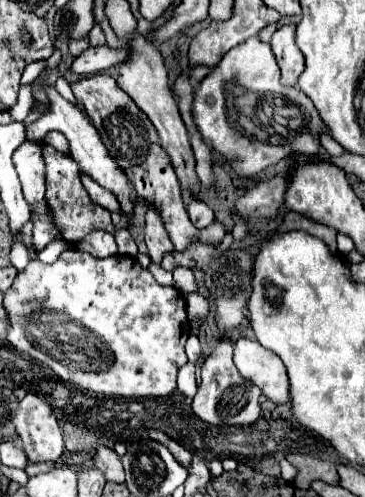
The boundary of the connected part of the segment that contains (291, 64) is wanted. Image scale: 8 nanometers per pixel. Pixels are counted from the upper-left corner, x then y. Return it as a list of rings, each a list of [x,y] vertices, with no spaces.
[[[295,23],[281,25],[271,41],[273,55],[281,67],[281,83],[295,85],[303,73],[303,53],[295,43]]]

